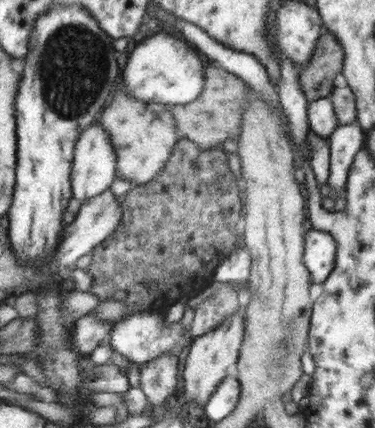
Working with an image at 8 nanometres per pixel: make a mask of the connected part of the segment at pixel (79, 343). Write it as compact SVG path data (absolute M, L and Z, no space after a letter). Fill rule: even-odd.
M89 313L77 320L77 327L73 328L73 345L79 354L90 355L99 347L100 341L111 341L115 323L100 321L95 314Z

